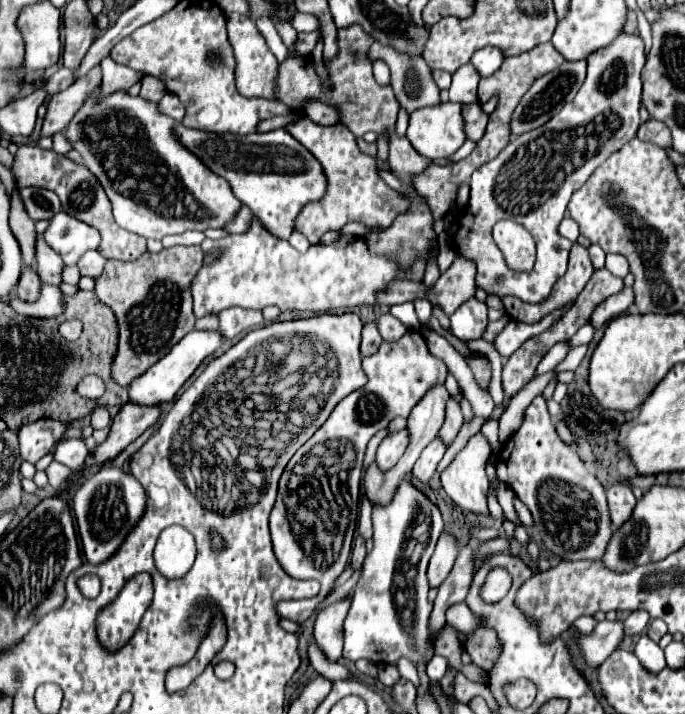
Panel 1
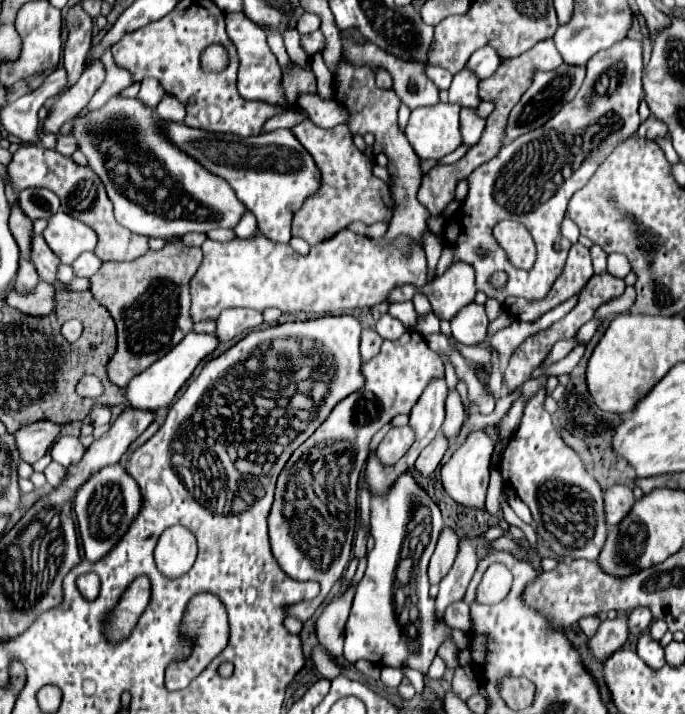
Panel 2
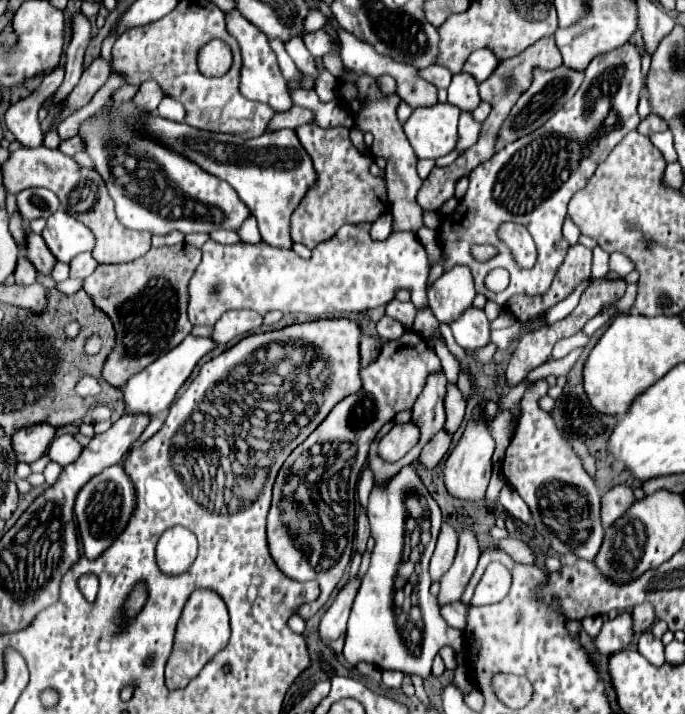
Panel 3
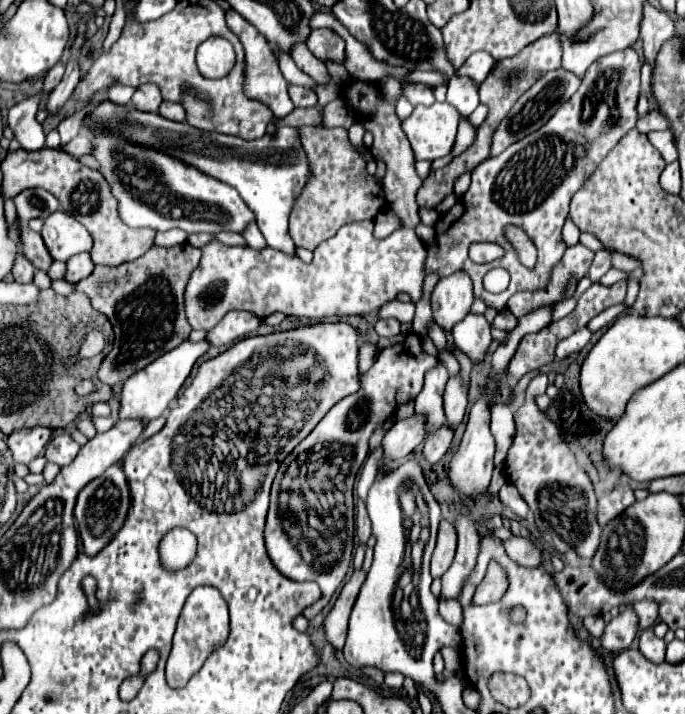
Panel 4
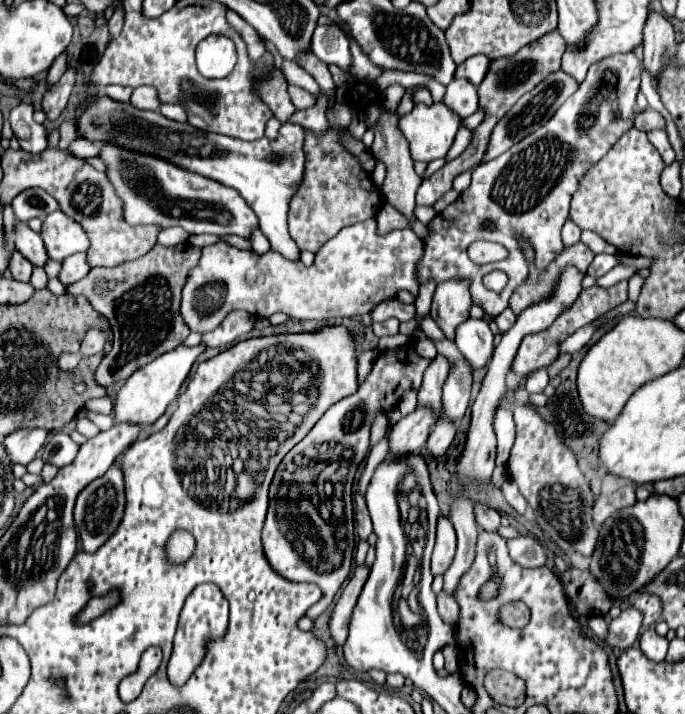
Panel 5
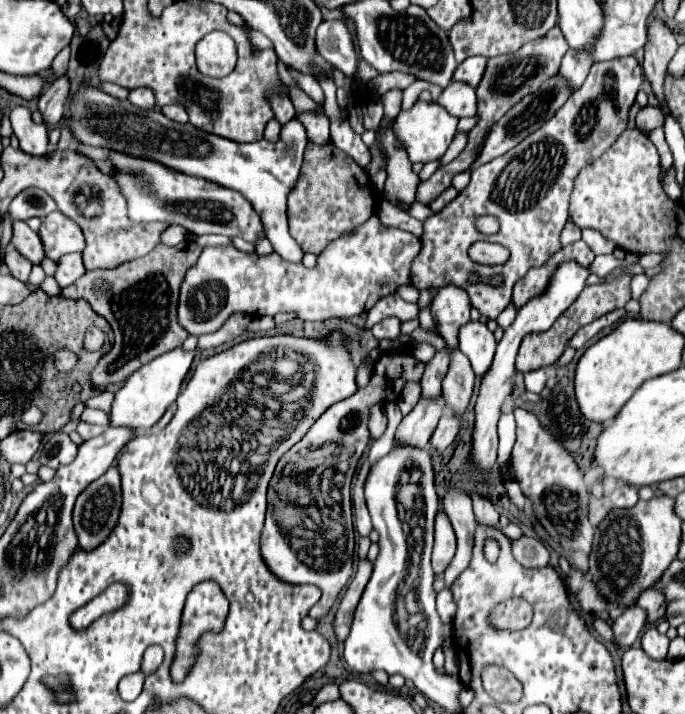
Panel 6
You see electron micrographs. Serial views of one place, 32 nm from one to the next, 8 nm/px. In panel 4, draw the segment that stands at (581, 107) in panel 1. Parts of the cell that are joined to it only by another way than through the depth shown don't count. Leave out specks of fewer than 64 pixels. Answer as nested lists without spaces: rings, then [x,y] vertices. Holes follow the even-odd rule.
[[[628,48],[628,58],[600,58],[596,62],[592,62],[578,92],[570,100],[566,100],[558,108],[558,112],[542,128],[538,128],[536,132],[528,134],[526,138],[514,142],[502,154],[488,158],[480,166],[476,166],[472,170],[472,184],[470,184],[468,192],[458,200],[458,204],[448,214],[440,216],[440,220],[436,224],[436,244],[432,250],[428,250],[426,272],[436,270],[436,272],[440,272],[440,276],[448,276],[456,270],[466,270],[474,282],[474,294],[478,298],[484,298],[484,302],[488,306],[494,306],[498,312],[506,308],[508,298],[516,292],[544,290],[548,286],[552,268],[560,262],[560,256],[564,256],[564,252],[568,248],[562,240],[560,230],[562,230],[564,220],[568,216],[568,204],[570,204],[572,194],[584,186],[584,180],[594,172],[594,168],[600,164],[600,160],[604,160],[604,156],[622,140],[622,136],[626,136],[628,130],[636,128],[636,120],[638,120],[636,104],[638,104],[638,94],[640,94],[640,68],[642,68],[642,62],[640,62],[640,56],[636,54],[634,48]],[[506,224],[514,224],[514,226],[524,228],[528,232],[528,236],[534,240],[534,244],[538,248],[538,262],[532,270],[522,268],[522,264],[516,258],[514,248],[510,244],[506,244],[506,240],[502,236]],[[472,242],[500,244],[504,248],[504,256],[500,260],[494,260],[488,264],[476,264],[468,256],[468,246]],[[492,268],[506,268],[510,272],[510,286],[500,294],[492,294],[482,286],[482,278]]]

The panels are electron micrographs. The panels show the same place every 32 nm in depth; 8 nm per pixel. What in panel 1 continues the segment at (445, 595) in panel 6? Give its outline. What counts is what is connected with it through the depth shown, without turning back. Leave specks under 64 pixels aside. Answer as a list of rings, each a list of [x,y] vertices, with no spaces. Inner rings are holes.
[[[460,602],[460,604],[454,604],[448,608],[446,612],[446,622],[450,626],[454,626],[458,632],[462,634],[470,634],[474,632],[476,628],[480,628],[484,624],[484,618],[476,616],[468,606],[466,602]]]

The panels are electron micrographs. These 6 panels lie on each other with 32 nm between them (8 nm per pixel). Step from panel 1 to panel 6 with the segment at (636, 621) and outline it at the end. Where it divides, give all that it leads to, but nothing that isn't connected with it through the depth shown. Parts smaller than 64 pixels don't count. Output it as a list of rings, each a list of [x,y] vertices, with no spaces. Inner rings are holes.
[[[650,590],[650,592],[642,592],[642,596],[638,598],[636,606],[646,610],[646,624],[656,624],[660,618],[664,618],[664,596],[658,590]]]

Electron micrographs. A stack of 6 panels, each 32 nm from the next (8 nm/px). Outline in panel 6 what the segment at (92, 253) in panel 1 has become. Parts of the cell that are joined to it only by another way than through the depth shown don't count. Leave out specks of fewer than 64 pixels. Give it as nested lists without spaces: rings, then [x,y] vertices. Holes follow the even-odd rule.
[[[66,254],[60,258],[58,262],[58,270],[56,270],[56,280],[62,288],[70,286],[76,278],[84,276],[86,274],[86,268],[82,264],[82,254]]]

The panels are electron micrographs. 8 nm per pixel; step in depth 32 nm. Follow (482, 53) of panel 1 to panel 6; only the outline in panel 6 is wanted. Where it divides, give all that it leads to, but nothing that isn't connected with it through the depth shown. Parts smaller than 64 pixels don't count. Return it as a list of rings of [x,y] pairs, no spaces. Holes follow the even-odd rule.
[[[472,56],[472,58],[464,60],[464,62],[456,68],[452,80],[464,80],[464,82],[468,82],[470,86],[476,88],[476,84],[480,84],[480,78],[484,76],[486,64],[488,64],[488,58],[486,58],[486,56]]]

